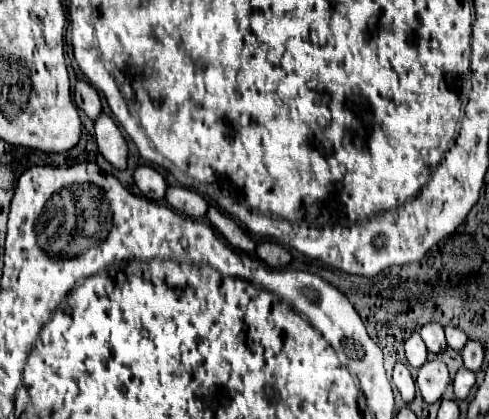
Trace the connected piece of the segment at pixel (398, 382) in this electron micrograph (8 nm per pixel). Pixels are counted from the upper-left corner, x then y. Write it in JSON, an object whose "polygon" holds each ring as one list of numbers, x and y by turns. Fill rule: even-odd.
{"polygon":[[396,363,394,373,392,373,392,381,394,381,396,389,400,391,404,403,410,403,414,399,414,395,416,395,416,385,414,385,410,369,404,363]]}

